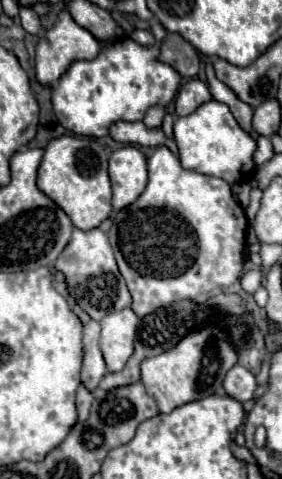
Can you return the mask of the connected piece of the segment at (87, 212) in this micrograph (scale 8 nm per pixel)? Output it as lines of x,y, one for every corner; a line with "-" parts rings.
64,135
52,139
44,149
38,169
40,189
68,213
72,223
82,229
94,229
112,213
112,187
108,179
108,151
88,137

